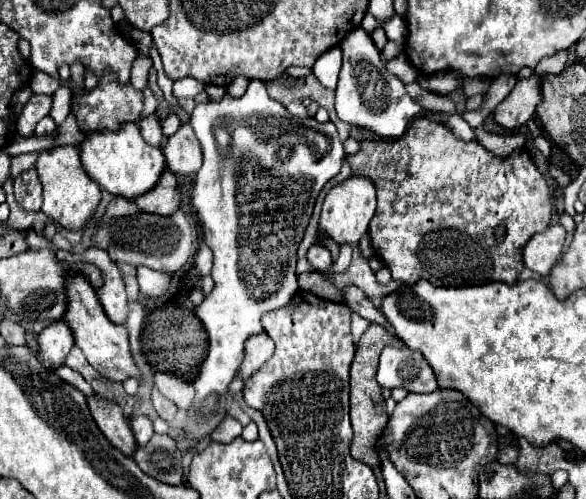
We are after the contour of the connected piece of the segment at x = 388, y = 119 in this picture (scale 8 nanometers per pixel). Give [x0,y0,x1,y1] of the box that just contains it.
[335,28,421,138]

